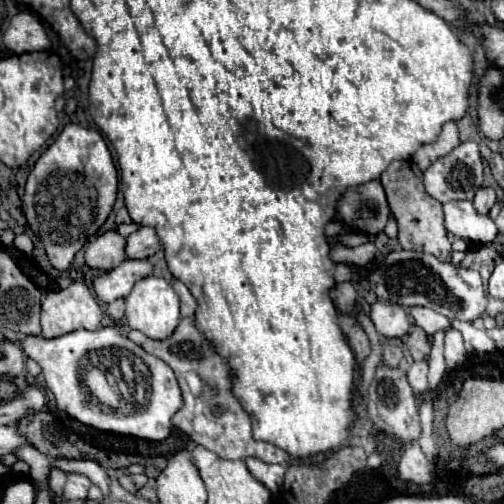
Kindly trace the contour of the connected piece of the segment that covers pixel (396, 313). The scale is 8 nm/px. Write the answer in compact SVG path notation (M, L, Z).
M390 302L372 304L370 320L374 322L378 334L384 338L402 338L408 334L410 328L408 314L400 304L390 304Z

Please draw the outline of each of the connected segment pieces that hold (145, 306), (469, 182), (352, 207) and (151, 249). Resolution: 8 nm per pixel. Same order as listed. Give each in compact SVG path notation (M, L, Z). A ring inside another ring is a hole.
M158 276L140 278L134 284L132 292L126 296L126 324L134 330L140 330L148 338L164 340L174 332L178 322L180 322L180 300L172 286Z
M474 140L462 142L450 154L438 158L424 172L426 192L442 204L446 204L450 200L472 200L474 194L482 188L482 182L484 182L484 166L482 166L482 158L480 158L480 148Z
M380 180L348 188L340 198L338 218L350 232L370 236L380 234L390 218L390 208Z
M138 228L138 232L126 238L126 258L146 260L160 250L160 240L154 228Z

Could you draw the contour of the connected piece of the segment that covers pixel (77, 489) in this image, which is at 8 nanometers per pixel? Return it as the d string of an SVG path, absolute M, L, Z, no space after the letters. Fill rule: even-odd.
M70 474L70 476L68 476L68 486L66 486L66 494L64 494L64 498L74 498L74 496L78 496L78 498L86 498L88 488L90 488L90 480L88 480L86 476ZM74 480L78 480L78 482L74 484ZM82 482L84 482L84 486L82 486Z

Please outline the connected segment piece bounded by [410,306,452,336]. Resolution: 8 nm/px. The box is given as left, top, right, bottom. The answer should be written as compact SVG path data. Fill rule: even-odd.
M412 306L412 308L410 308L410 314L414 316L416 324L418 324L426 334L430 334L430 336L432 336L434 332L438 332L438 330L448 330L448 328L452 328L452 324L450 324L450 320L448 320L446 316L434 312L434 310L430 310L430 308Z

